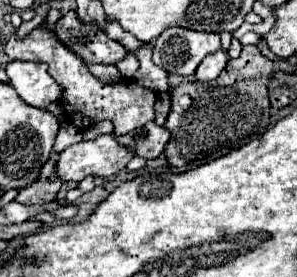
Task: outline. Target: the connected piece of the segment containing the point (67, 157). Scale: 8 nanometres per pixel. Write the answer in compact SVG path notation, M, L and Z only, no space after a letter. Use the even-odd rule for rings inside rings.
M104 134L96 140L68 146L58 154L56 174L74 182L82 182L86 176L108 178L124 170L132 158L134 150L122 146L112 134Z

